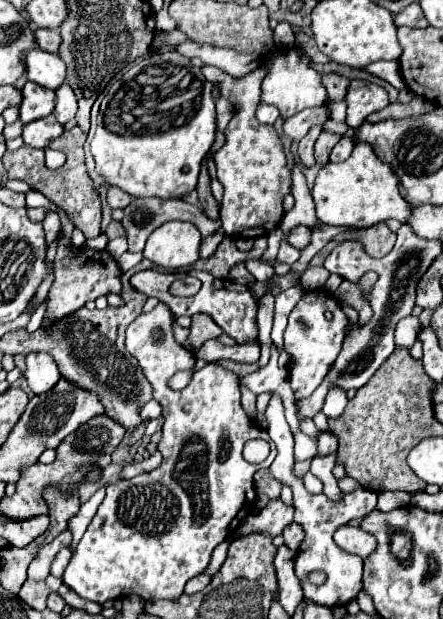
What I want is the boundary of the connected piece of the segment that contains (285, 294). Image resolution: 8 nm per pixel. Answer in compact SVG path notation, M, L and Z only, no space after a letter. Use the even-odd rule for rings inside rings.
M301 285L293 286L282 291L275 298L273 328L271 340L276 345L278 351L283 349L283 333L288 323L288 316L297 302L301 299L304 290Z

